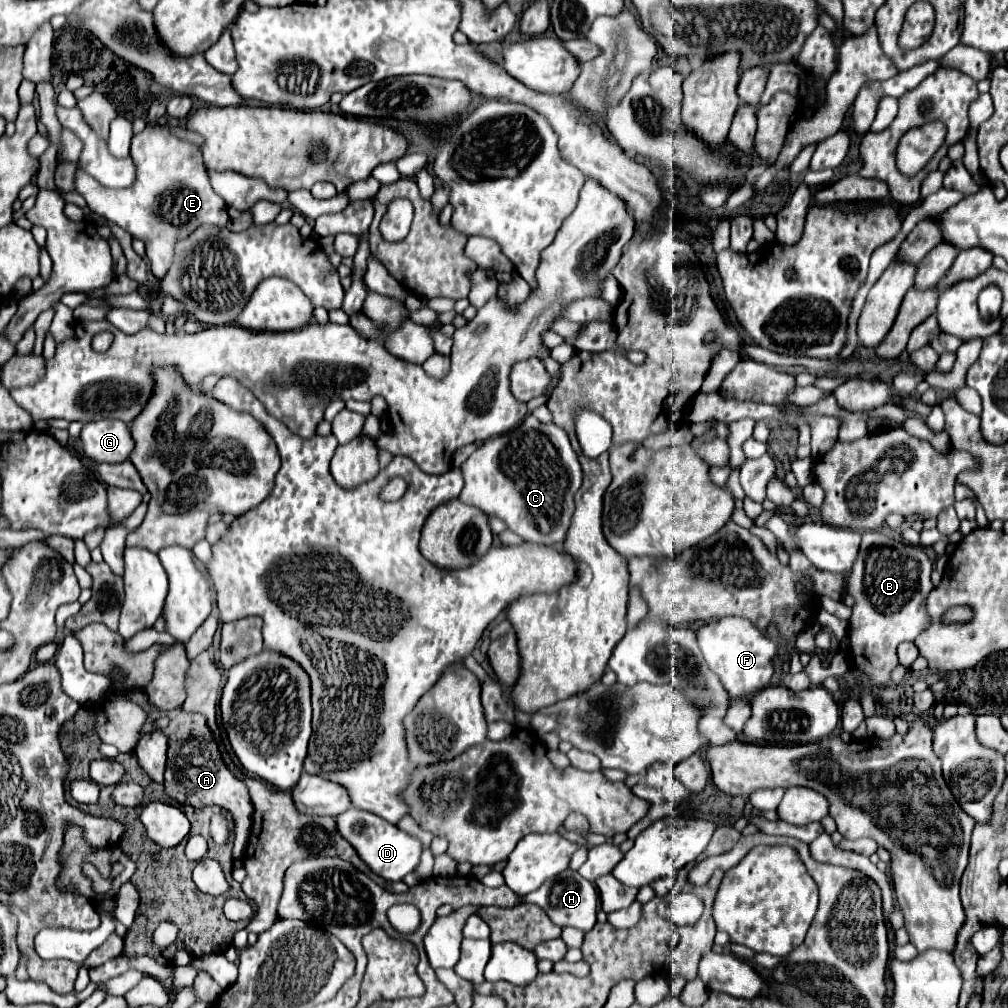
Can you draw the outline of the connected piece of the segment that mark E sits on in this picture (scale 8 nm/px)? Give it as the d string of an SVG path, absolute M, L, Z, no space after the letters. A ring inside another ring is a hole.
M146 127L142 133L134 135L130 157L134 159L134 165L138 169L138 179L132 187L110 191L98 181L90 179L90 175L86 175L84 171L78 171L78 165L74 187L94 213L104 215L106 219L128 231L134 239L144 241L150 271L156 279L162 279L170 269L170 263L174 259L174 243L178 239L184 239L204 223L218 227L224 227L228 223L226 203L214 193L210 185L200 149L190 145L188 141L176 139L166 129Z

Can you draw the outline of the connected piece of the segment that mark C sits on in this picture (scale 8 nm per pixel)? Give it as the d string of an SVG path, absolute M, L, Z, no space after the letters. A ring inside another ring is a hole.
M528 415L516 429L484 441L462 465L464 489L460 499L488 515L500 517L524 541L562 543L574 513L574 493L582 483L582 469L568 433L554 423L540 423Z

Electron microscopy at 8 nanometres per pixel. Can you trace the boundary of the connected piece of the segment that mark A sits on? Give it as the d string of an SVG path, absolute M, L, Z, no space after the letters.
M174 709L174 711L168 711L166 715L170 717L170 725L164 729L164 735L168 737L168 765L166 765L166 775L164 775L166 795L182 805L192 805L192 807L218 805L226 809L234 819L232 857L240 859L248 843L252 811L254 811L246 785L226 769L220 757L218 745L202 715L186 713L184 709Z

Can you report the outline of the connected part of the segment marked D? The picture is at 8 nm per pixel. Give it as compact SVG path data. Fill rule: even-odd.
M360 809L344 811L342 815L336 817L336 827L338 833L354 847L358 857L364 859L364 863L386 881L402 881L404 875L412 873L420 861L420 853L422 853L420 841L374 813L360 811Z

